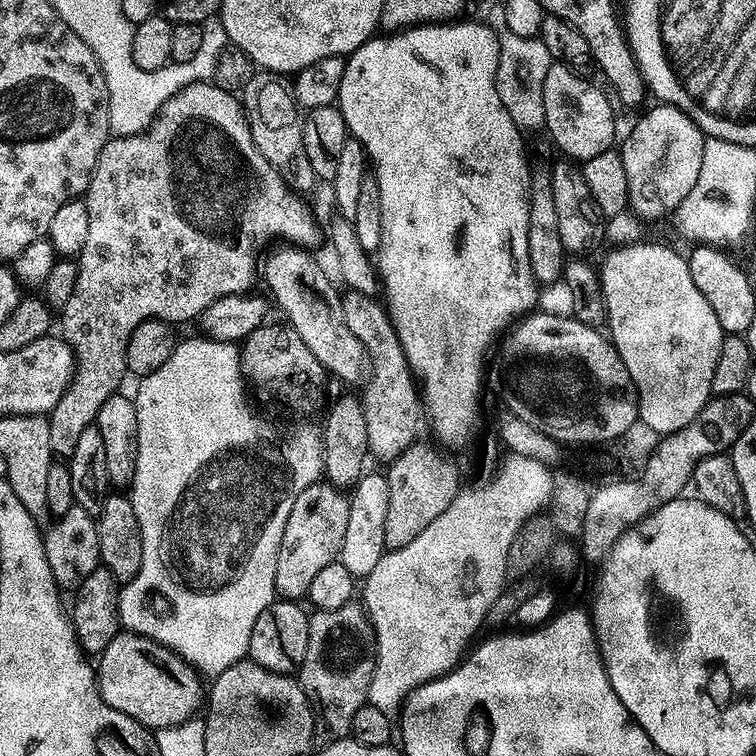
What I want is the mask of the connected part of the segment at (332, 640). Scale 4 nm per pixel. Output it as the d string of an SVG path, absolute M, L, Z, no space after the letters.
M349 602L338 610L311 613L306 654L300 664L298 679L312 701L312 711L319 723L323 727L325 724L333 737L344 738L351 733L354 713L368 703L375 669L376 629L359 603Z

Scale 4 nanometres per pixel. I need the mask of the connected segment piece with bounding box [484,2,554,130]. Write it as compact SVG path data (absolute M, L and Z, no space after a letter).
M503 3L492 5L486 17L485 23L495 34L499 44L498 68L495 74L495 88L506 106L507 113L521 130L528 128L540 128L544 123L545 104L542 102L542 83L552 63L552 55L542 43L539 37L523 38L511 33L506 24L506 14Z

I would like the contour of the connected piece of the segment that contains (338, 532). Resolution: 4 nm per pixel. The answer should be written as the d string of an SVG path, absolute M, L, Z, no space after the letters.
M327 482L306 486L290 510L286 530L282 534L282 546L278 550L278 566L274 570L276 591L293 602L307 597L310 582L330 562L338 559L342 550L342 538L346 538L346 521L350 518L349 497L339 488Z

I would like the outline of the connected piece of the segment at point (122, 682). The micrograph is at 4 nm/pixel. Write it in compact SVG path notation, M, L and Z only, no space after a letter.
M121 630L98 656L100 697L149 730L172 728L193 719L206 700L203 682L201 673L175 649L136 632Z

